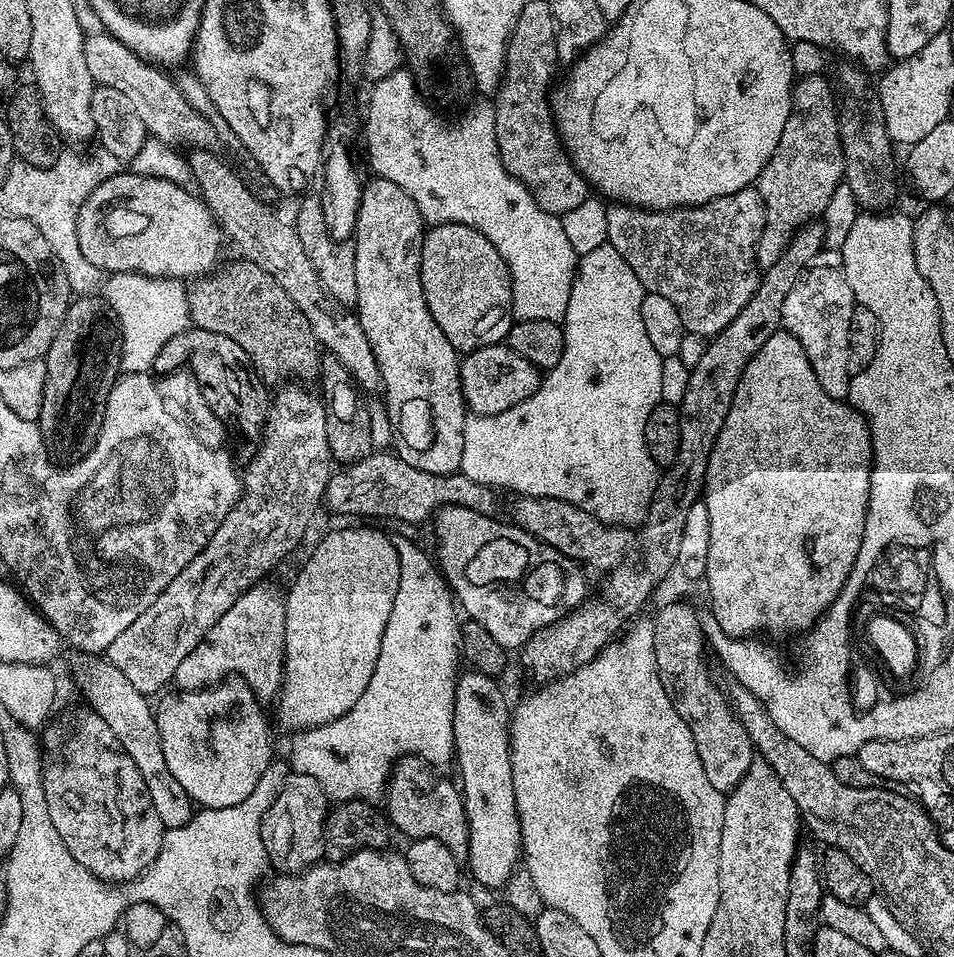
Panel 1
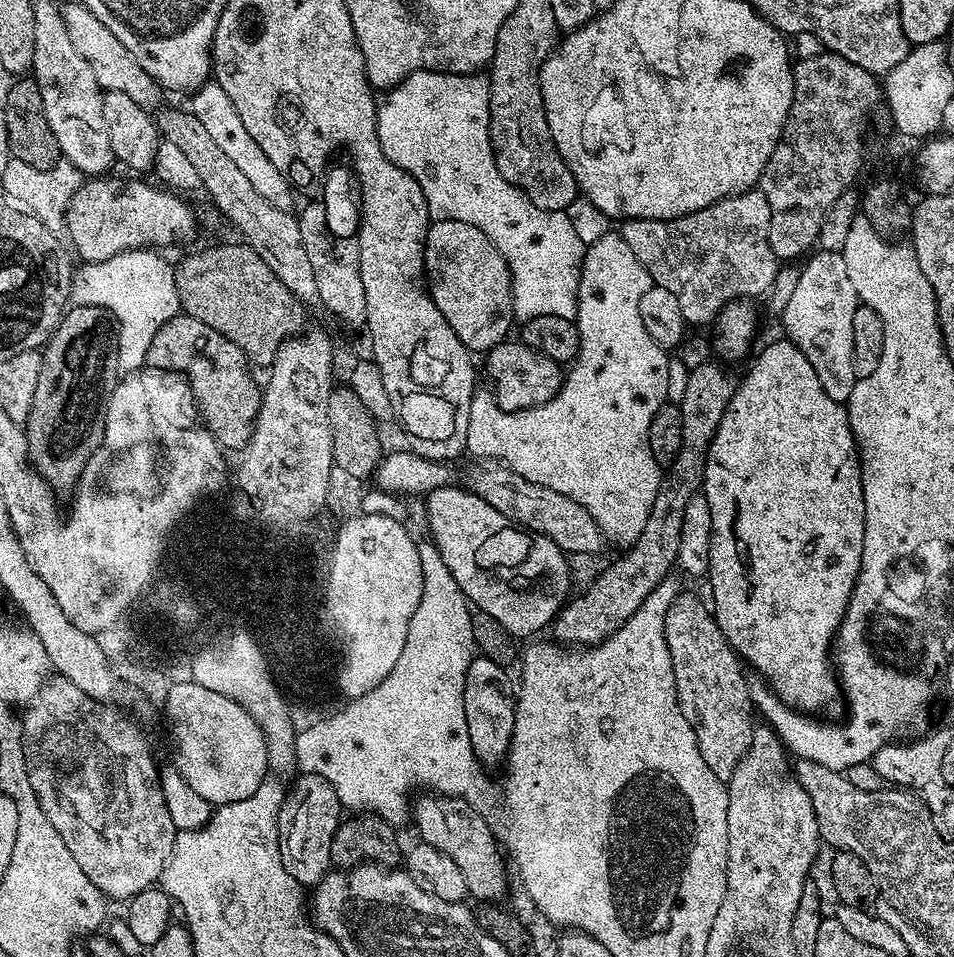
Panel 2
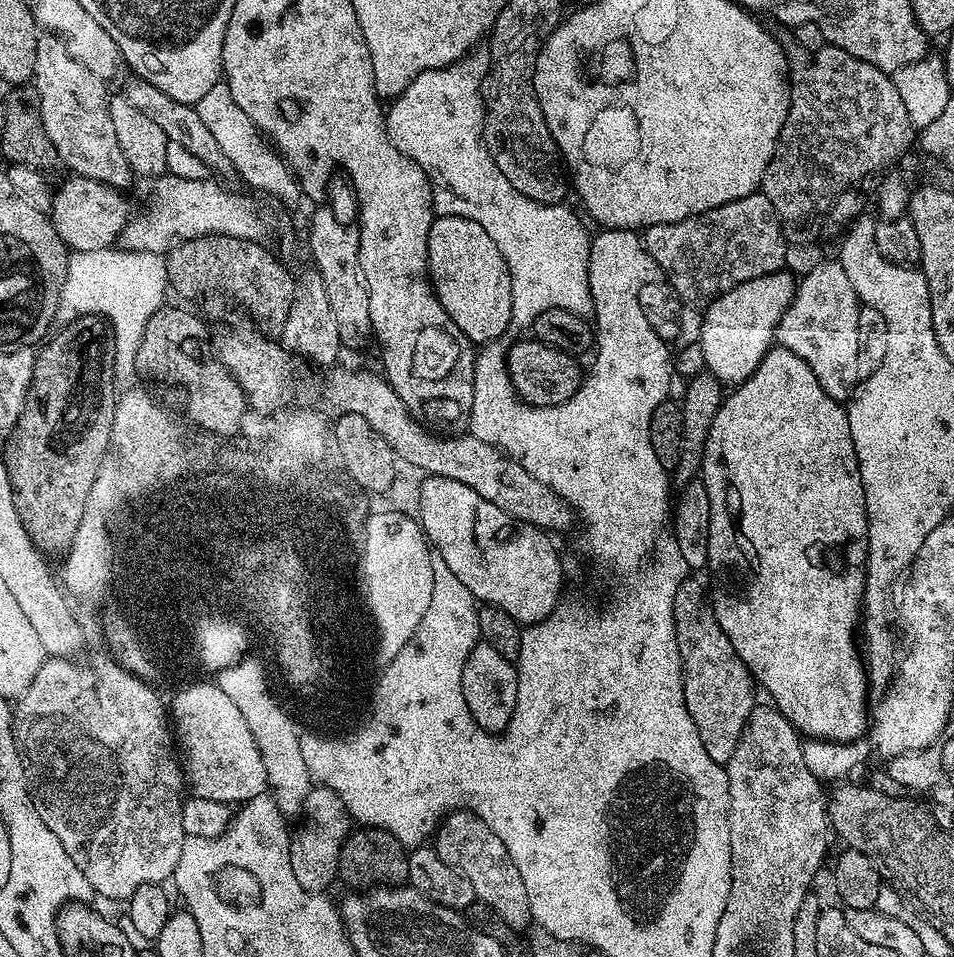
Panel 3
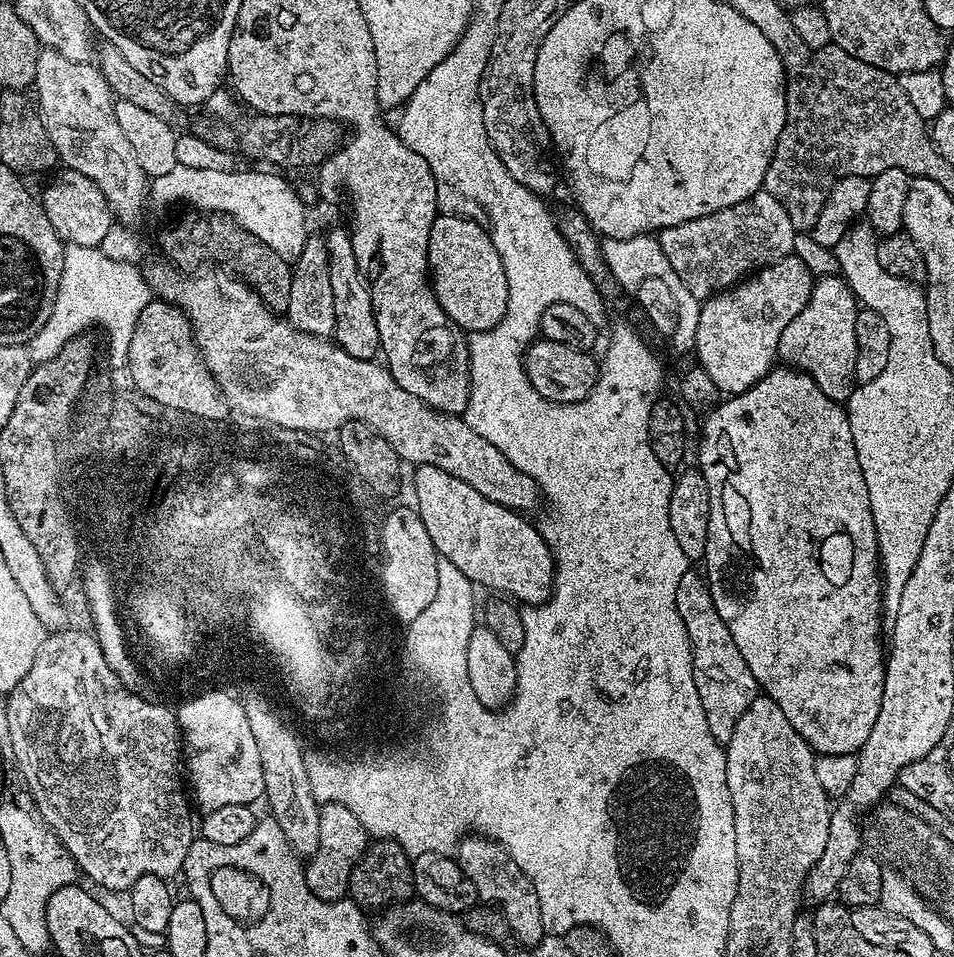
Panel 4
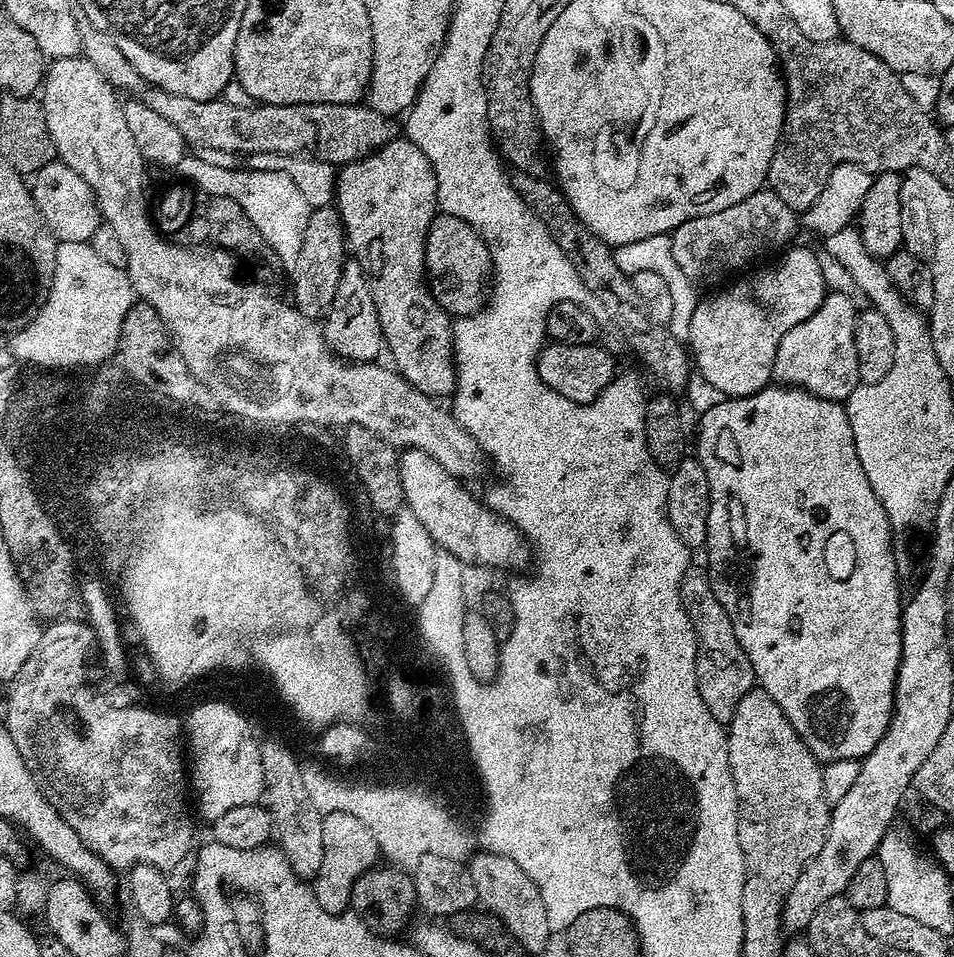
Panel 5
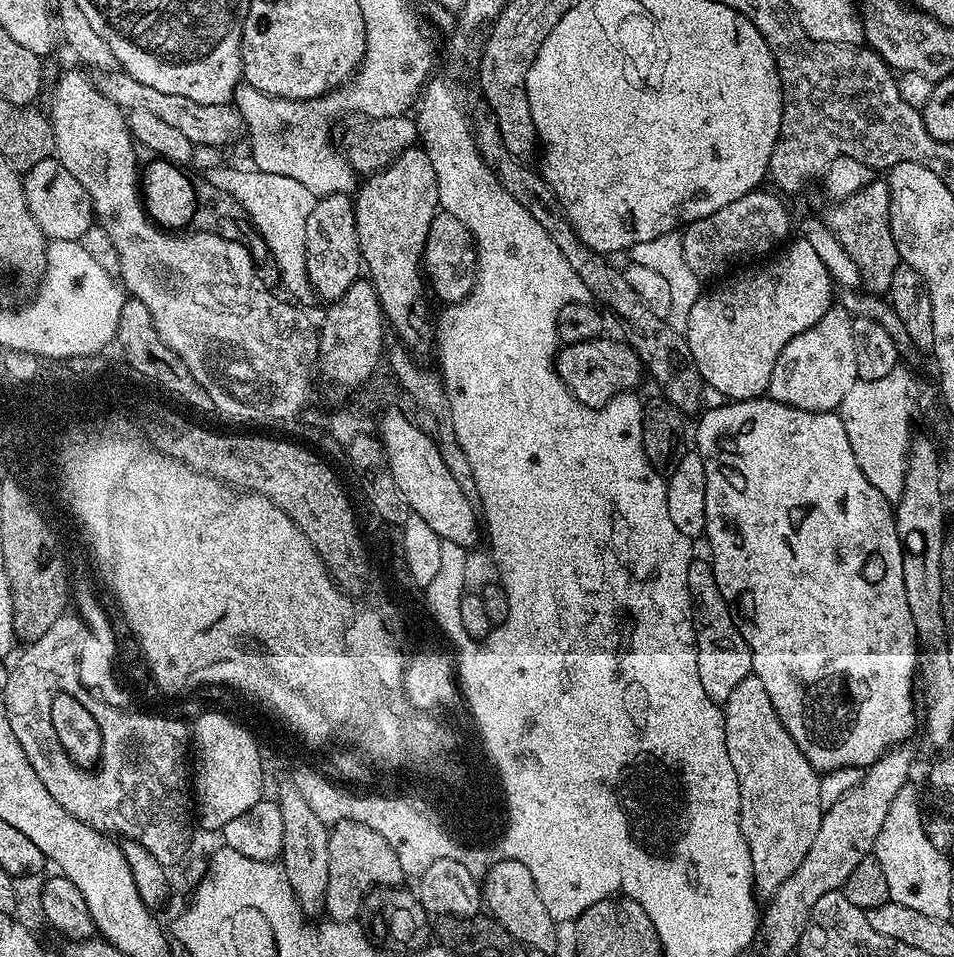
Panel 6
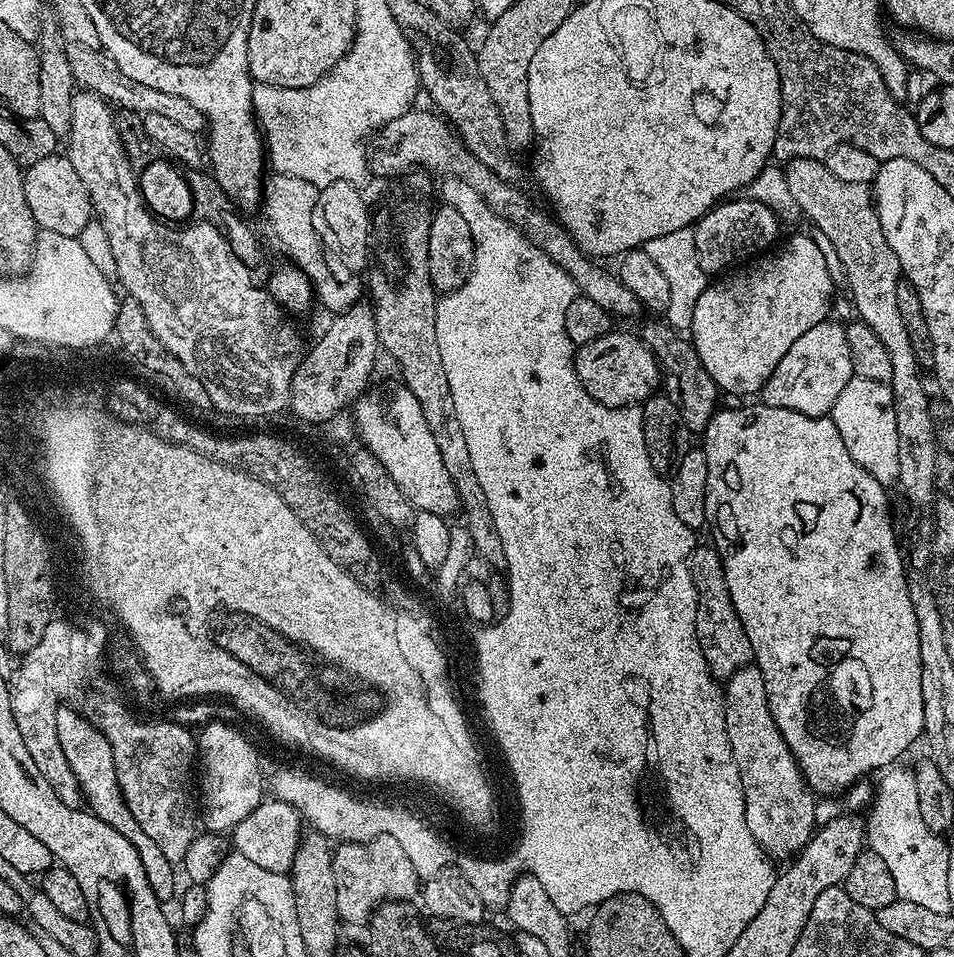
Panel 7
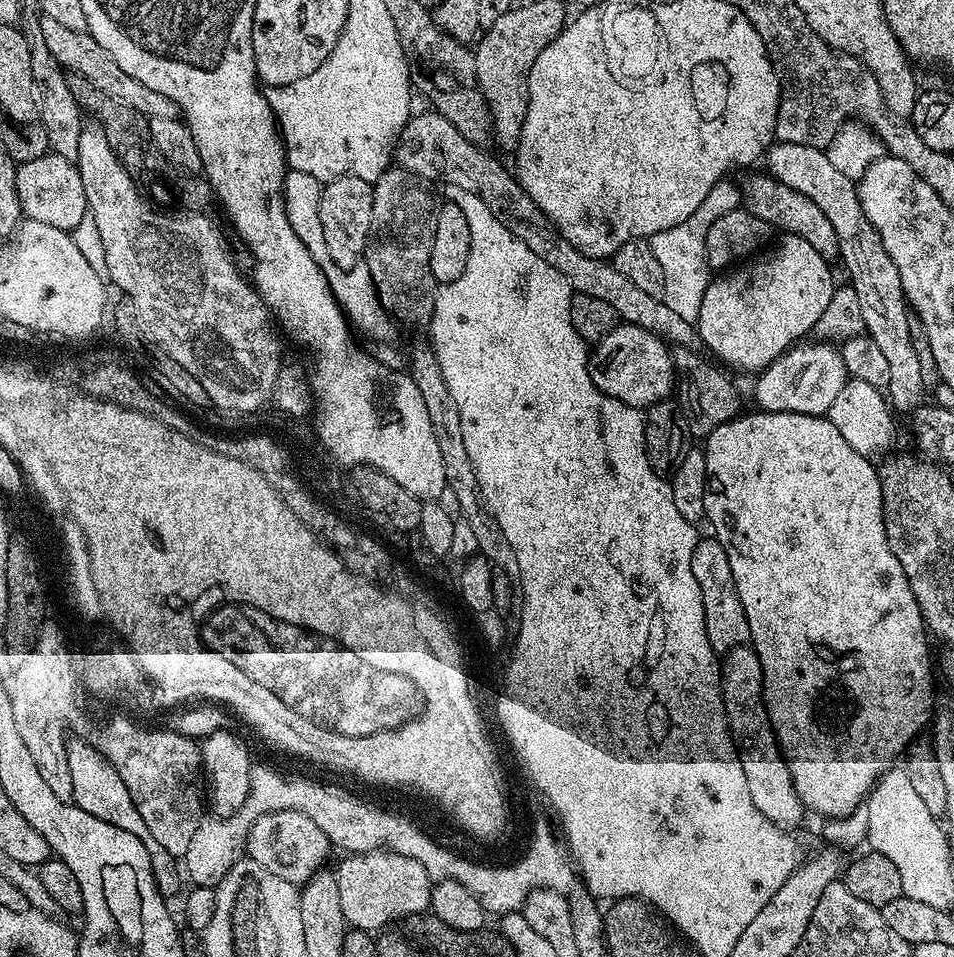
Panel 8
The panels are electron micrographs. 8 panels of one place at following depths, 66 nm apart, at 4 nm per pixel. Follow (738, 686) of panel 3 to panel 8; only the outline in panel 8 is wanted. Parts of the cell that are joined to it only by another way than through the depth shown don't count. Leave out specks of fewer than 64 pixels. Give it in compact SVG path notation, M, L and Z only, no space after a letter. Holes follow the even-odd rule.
M714 538L697 539L694 554L690 558L690 570L694 570L698 590L702 590L706 638L710 638L712 649L717 654L726 654L735 648L745 647L750 641L750 622L746 622L746 614L734 586L734 574L730 574L730 558L726 558L726 550L722 550L722 546Z

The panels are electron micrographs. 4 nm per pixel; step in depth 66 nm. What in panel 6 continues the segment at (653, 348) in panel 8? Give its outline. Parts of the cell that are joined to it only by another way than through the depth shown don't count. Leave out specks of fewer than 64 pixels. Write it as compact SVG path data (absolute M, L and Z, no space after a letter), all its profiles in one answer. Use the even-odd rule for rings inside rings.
M597 338L563 345L556 353L556 373L562 382L574 394L578 402L587 408L601 408L606 406L615 396L627 393L642 377L642 365L638 354L631 344L623 339L604 340Z

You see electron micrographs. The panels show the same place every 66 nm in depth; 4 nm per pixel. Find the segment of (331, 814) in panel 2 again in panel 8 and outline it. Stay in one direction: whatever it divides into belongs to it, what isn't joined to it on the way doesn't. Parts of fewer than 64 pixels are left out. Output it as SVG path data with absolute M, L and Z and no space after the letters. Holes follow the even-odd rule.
M354 852L334 868L338 894L342 901L344 923L349 929L371 934L387 929L394 920L407 921L419 912L427 913L432 907L433 879L426 874L422 862L399 856L396 852Z

